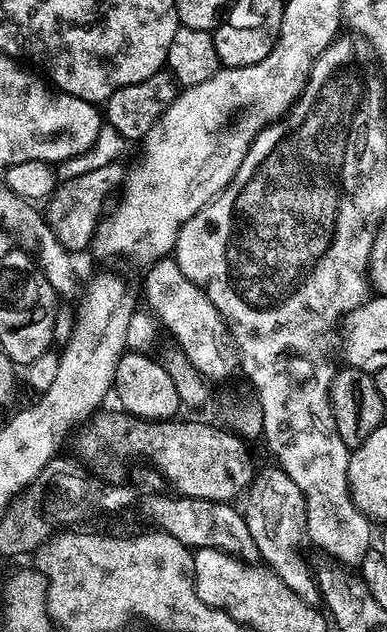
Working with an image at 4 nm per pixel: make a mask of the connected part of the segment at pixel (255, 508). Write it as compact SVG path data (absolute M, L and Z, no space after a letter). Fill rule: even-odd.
M270 466L255 475L246 497L246 506L242 508L248 529L259 548L261 561L282 580L302 604L320 610L323 607L320 589L317 588L313 569L295 550L303 541L307 526L305 524L305 497L290 476L280 467Z

